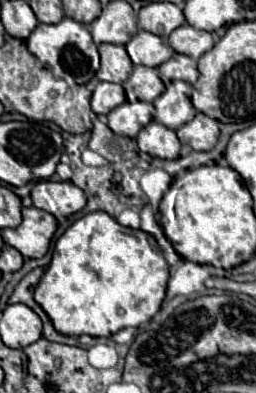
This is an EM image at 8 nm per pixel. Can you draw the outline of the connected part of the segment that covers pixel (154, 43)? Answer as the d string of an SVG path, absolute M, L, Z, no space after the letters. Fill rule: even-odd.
M140 30L126 44L126 50L128 50L132 62L142 64L142 66L160 66L174 54L174 50L160 36L146 32L146 30Z

